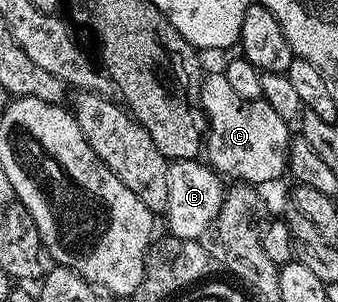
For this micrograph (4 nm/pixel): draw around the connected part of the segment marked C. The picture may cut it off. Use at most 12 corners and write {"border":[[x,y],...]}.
{"border":[[216,70],[200,81],[206,160],[253,186],[285,175],[289,121]]}

